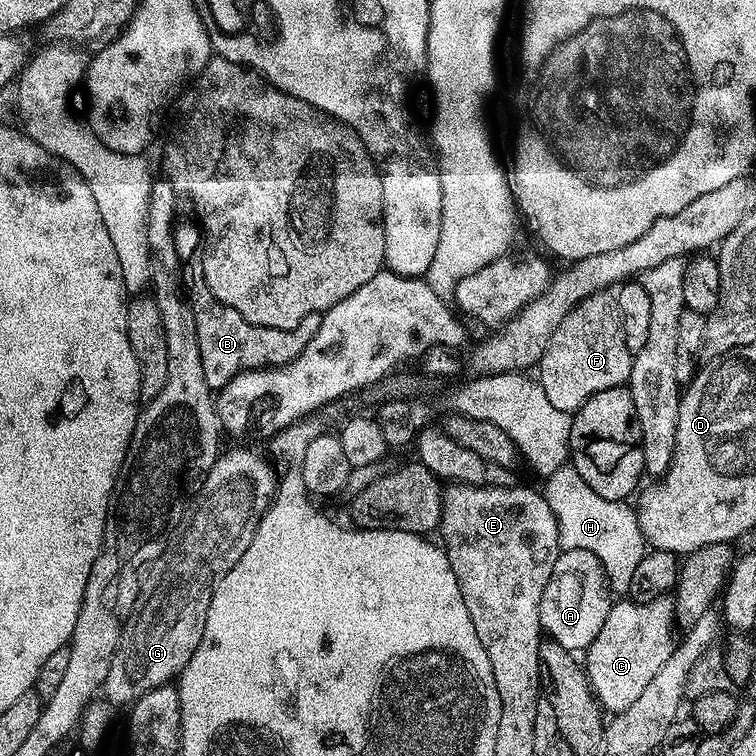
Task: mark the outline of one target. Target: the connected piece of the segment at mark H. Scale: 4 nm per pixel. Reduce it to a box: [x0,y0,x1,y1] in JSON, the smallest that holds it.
[547,466,646,593]

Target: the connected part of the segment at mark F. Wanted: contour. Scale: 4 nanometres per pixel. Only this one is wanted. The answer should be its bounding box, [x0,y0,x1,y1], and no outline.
[538,291,634,414]

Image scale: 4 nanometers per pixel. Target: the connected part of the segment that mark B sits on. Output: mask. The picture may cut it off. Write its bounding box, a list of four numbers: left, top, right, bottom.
[186,262,321,390]

